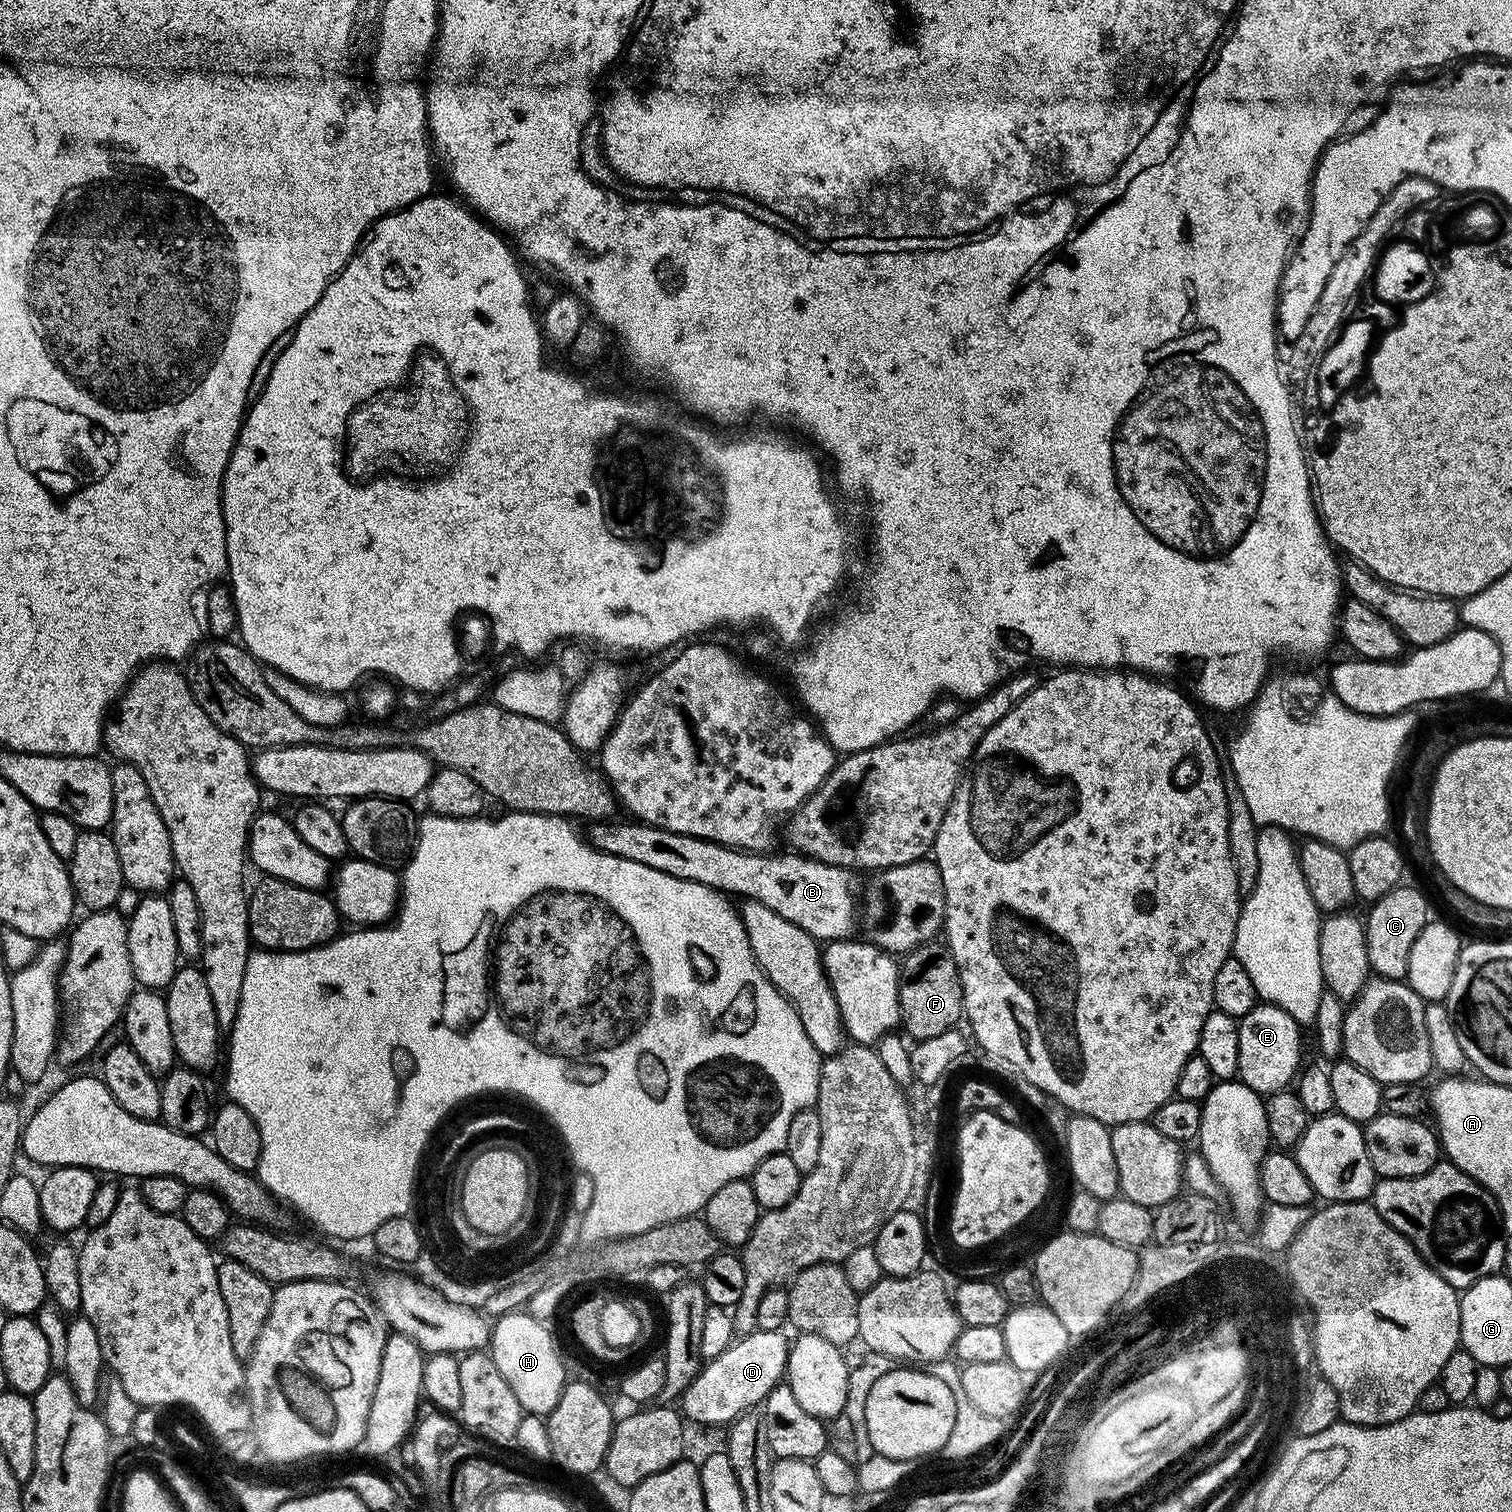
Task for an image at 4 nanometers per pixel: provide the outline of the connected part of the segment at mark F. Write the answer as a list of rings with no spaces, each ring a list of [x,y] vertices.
[[[929,942],[907,953],[902,960],[902,979],[898,994],[901,1029],[912,1035],[913,1041],[938,1038],[961,1023],[964,1016],[964,995],[958,966],[947,943]]]

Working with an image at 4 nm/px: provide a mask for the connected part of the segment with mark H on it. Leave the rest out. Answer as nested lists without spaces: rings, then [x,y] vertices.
[[[513,1310],[495,1321],[490,1341],[492,1361],[502,1370],[502,1378],[510,1382],[510,1390],[529,1416],[547,1417],[558,1406],[566,1377],[556,1340],[549,1325],[524,1310]]]

